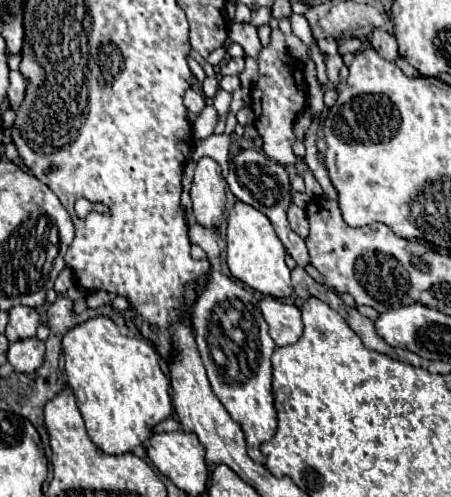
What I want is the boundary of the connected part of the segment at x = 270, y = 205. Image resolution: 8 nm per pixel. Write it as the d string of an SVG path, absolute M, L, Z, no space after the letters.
M249 148L249 150L241 150L229 164L229 176L227 176L227 184L231 188L231 192L245 204L251 204L253 208L257 208L259 212L263 212L273 228L277 238L281 240L281 244L287 248L287 252L291 254L291 258L297 262L297 266L305 266L309 264L309 254L307 254L307 246L305 242L289 228L289 220L287 220L287 210L291 204L291 184L289 184L289 176L287 170L277 164L275 160L269 160L269 156Z

